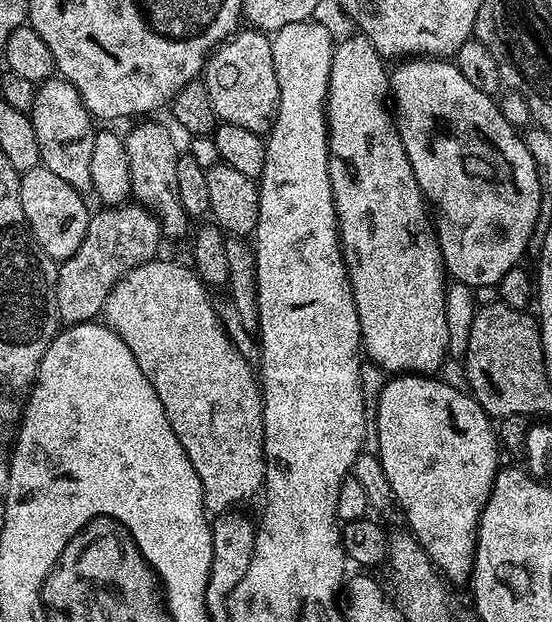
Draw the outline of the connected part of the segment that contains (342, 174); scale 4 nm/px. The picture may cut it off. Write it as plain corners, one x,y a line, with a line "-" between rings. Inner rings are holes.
354,35
347,39
346,42
338,44
333,51
333,58
331,59
331,79
329,80
329,99
325,102
325,120
329,123
329,174
331,175
331,191
333,192
333,202
335,203
335,211
337,212
337,234
341,236
341,256
349,272
349,282
351,283
351,291
353,292
353,298
355,299
355,307
357,308
357,314
359,315
359,327
361,328
361,344
363,346
363,353
366,358
369,357
378,365
381,369
386,369
386,374
400,375
402,373
419,373
422,375
433,375
438,371
437,368
444,363
445,357
449,353
449,336
447,335
447,307
445,306
445,291
447,288
447,270
445,268
445,260
441,258
441,244
437,241
437,230
434,222
431,220
430,210
427,208
427,202
425,200
424,193
421,192
419,183
415,179
415,171
411,171
411,159
407,159
407,151
403,147
403,139
399,135
397,130
397,123
394,114
391,112
390,106
387,102
391,97
391,73
387,68
386,58
382,57
380,53
375,51
375,47
371,43
371,39
360,35

